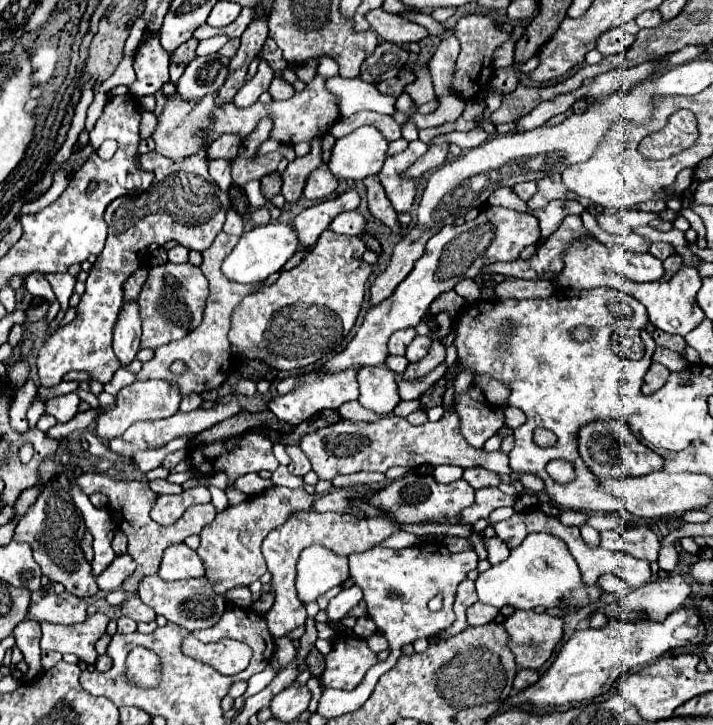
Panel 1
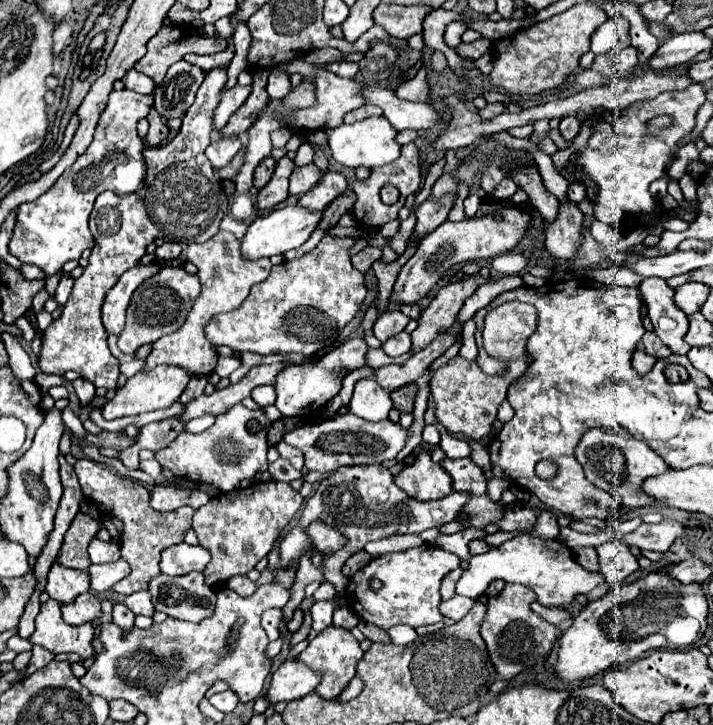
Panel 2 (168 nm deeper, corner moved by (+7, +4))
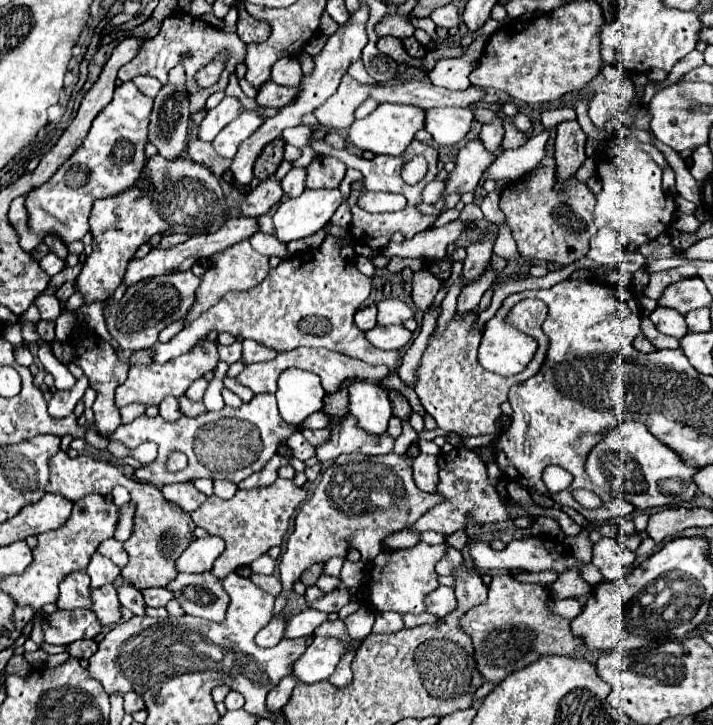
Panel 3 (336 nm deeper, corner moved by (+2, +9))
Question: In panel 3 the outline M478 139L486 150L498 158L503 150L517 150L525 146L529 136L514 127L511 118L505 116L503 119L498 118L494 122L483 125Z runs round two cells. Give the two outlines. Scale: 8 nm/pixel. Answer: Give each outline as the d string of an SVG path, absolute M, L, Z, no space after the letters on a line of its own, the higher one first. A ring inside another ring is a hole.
M508 116L502 119L502 127L504 128L503 150L517 150L525 146L525 143L529 140L528 135L514 127L513 121Z
M498 118L494 122L487 123L481 127L478 139L483 143L484 148L494 154L495 158L500 157L503 149L504 128L502 119Z

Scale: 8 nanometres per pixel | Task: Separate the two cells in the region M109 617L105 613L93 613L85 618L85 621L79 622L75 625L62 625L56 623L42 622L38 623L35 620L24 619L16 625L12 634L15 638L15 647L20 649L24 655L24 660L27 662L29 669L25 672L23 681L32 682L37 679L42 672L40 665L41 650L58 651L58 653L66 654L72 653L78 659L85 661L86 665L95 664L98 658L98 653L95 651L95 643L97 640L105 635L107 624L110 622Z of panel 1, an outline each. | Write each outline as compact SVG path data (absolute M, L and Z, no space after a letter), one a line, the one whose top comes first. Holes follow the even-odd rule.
M99 612L87 616L85 621L75 625L42 622L40 649L52 649L61 654L72 653L85 661L86 665L95 664L98 658L95 643L105 635L109 620L105 613Z
M24 619L16 625L12 634L15 638L15 647L20 649L27 666L29 666L29 669L24 674L23 681L32 682L42 672L40 665L42 650L40 649L41 625L35 620Z

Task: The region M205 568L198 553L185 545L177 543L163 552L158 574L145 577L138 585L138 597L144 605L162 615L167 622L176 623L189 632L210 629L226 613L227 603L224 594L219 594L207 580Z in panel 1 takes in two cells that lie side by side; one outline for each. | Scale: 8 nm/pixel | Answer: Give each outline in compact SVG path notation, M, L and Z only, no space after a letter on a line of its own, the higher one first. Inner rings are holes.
M177 543L163 552L158 575L165 581L194 579L204 576L205 568L196 551Z
M158 574L151 575L139 582L137 594L144 605L148 605L155 610L155 614L162 615L167 619L167 622L176 623L189 632L210 629L218 623L227 610L224 594L219 594L213 590L211 582L205 576L165 581Z

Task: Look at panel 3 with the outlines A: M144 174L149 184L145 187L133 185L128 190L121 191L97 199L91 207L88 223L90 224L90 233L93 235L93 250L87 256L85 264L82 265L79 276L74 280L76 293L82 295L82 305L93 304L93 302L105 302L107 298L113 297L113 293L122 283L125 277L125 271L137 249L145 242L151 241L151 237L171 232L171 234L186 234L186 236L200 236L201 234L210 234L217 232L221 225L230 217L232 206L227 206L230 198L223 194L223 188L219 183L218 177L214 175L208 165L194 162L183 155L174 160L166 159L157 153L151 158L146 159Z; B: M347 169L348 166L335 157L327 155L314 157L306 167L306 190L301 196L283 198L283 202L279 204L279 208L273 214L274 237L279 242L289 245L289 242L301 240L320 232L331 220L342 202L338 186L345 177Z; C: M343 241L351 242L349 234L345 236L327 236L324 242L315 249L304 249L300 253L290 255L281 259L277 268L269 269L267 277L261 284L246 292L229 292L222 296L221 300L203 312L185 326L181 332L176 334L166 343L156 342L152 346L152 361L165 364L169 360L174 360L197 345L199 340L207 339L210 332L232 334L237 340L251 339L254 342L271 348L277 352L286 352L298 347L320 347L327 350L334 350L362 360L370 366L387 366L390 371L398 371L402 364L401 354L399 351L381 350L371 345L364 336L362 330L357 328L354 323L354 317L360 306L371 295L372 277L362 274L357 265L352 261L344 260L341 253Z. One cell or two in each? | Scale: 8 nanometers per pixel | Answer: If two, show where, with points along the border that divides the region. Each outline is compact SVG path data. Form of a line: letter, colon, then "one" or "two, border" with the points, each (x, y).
A: one
B: two, border (337, 188), (321, 189), (306, 189)
C: one

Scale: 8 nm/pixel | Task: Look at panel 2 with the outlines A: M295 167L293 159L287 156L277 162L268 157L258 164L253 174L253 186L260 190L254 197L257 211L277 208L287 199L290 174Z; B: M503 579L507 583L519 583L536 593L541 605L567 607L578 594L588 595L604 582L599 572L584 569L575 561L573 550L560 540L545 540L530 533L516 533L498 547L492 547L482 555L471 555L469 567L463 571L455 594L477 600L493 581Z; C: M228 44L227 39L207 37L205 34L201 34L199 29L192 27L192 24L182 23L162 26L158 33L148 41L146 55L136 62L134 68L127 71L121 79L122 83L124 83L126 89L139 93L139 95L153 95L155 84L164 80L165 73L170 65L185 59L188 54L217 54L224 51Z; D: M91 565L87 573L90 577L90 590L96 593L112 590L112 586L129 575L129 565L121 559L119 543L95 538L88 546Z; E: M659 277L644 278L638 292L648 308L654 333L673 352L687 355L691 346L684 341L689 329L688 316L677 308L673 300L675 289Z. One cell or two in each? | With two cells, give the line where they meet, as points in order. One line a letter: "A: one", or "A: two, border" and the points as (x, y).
A: two, border (277, 162), (271, 177), (259, 189)
B: one
C: two, border (132, 68), (147, 74), (154, 84)
D: two, border (120, 559), (105, 562), (91, 564)
E: one

